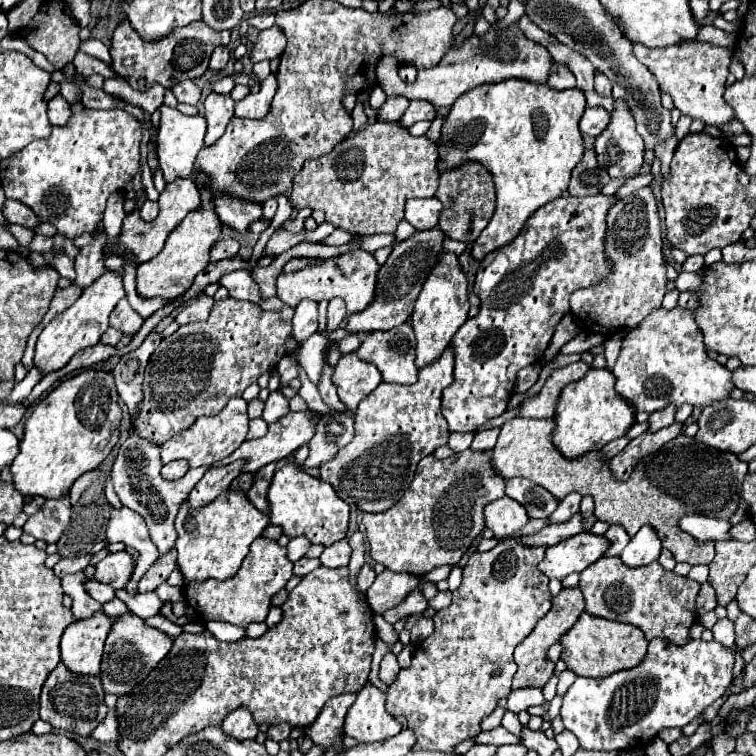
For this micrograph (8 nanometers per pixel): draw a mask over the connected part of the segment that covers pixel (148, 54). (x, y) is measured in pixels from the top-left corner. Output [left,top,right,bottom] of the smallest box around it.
[110,21,230,91]

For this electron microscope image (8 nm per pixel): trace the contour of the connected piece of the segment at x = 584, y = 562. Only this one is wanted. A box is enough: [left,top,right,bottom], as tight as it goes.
[538,533,608,579]

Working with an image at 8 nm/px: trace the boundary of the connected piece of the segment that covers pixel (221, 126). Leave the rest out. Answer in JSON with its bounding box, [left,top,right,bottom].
[204,93,234,145]

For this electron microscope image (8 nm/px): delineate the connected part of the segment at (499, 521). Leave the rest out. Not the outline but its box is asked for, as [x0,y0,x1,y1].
[484,497,528,539]

